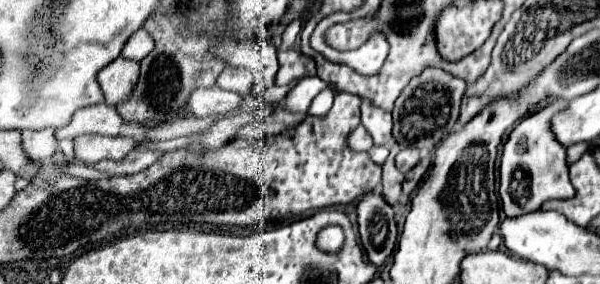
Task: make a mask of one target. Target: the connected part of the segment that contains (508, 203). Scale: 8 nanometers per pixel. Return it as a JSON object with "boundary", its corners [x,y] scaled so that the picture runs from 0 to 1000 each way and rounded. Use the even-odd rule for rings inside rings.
{"boundary":[[[927,349],[903,391],[893,391],[870,419],[847,475],[833,560],[833,694],[840,715],[840,750],[847,764],[867,764],[873,750],[897,743],[900,722],[913,701],[947,701],[960,680],[947,623],[943,518],[923,482],[917,433],[920,412],[937,384],[943,384],[943,356]],[[863,595],[873,602],[873,623],[857,623]]]}

